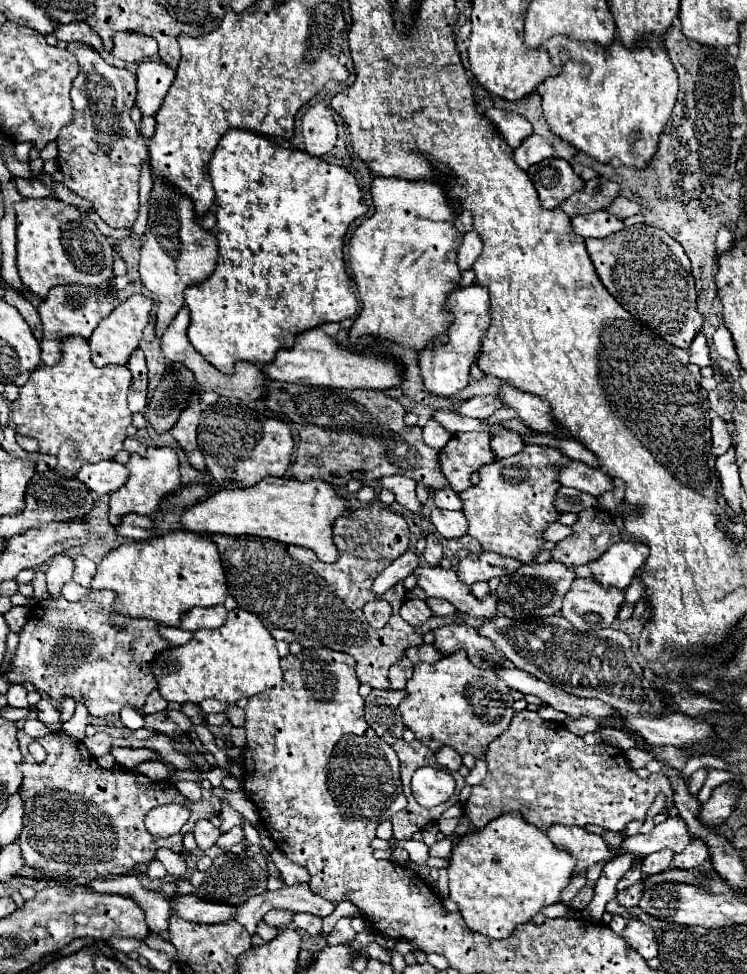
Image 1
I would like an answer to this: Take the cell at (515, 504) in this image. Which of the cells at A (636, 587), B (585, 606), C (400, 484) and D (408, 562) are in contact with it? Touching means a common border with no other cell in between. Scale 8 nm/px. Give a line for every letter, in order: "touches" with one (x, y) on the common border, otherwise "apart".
A: apart
B: apart
C: apart
D: apart

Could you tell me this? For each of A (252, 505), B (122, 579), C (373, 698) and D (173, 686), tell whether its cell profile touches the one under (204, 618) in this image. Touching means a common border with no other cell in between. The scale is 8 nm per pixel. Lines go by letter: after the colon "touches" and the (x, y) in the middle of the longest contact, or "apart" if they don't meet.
A: apart
B: touches (201, 607)
C: apart
D: touches (213, 628)

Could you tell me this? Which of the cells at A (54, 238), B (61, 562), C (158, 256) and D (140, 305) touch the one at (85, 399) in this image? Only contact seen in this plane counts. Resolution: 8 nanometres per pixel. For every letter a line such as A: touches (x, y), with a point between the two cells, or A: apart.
A: apart
B: apart
C: apart
D: touches (99, 366)

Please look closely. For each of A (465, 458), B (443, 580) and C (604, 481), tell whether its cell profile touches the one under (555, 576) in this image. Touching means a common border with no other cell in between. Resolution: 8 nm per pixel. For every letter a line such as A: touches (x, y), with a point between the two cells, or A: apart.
A: apart
B: touches (498, 602)
C: apart

